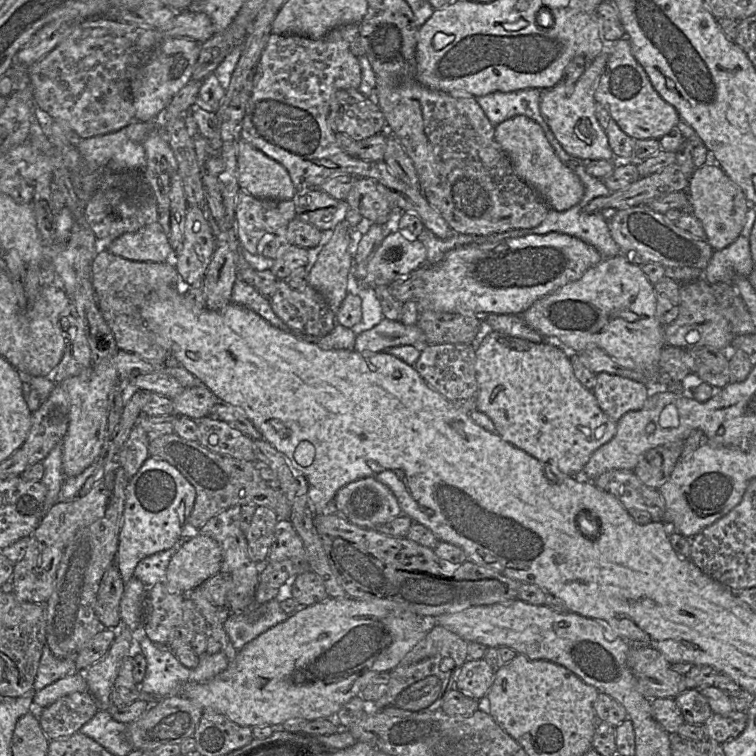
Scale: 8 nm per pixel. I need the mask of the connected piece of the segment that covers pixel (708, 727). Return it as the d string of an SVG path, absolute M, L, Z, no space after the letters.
M731 711L728 714L714 714L703 724L706 739L720 744L737 737L747 725L747 714Z

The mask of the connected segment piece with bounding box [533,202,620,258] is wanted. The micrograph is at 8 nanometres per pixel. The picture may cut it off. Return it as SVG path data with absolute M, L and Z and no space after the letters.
M580 202L566 211L550 208L546 218L533 234L564 233L593 246L604 258L616 256L620 249L610 234L607 219L602 212L587 213Z

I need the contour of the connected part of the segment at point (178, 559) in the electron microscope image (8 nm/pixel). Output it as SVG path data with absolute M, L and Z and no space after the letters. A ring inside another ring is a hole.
M194 532L171 558L163 583L170 593L187 595L220 572L221 564L222 549L218 542Z

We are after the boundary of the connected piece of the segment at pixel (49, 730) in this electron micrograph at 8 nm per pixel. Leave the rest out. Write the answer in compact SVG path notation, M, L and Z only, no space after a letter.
M88 691L73 692L39 710L38 721L49 740L67 738L79 732L99 709Z

